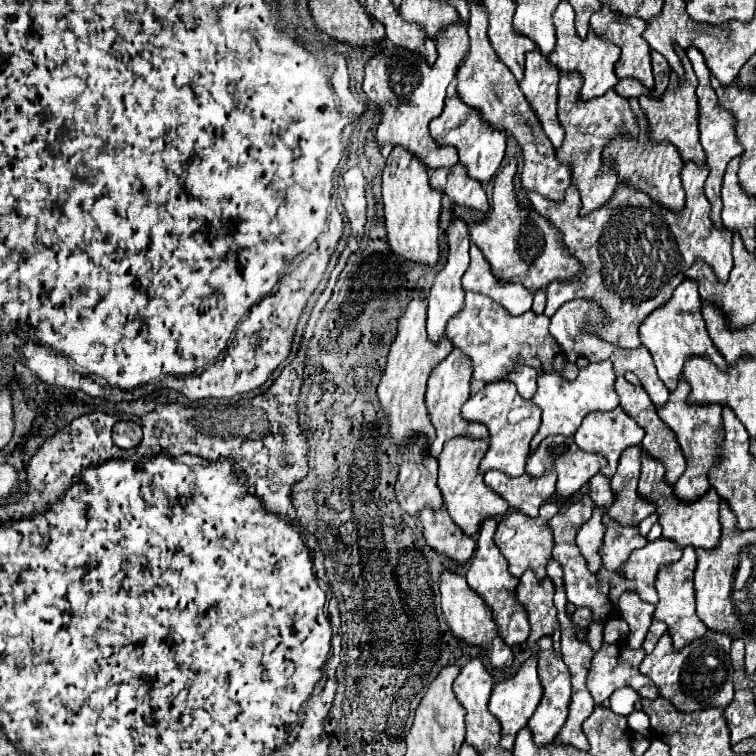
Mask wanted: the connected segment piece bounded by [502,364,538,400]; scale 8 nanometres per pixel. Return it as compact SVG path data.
M516 364L516 370L508 372L502 380L508 380L512 384L518 386L518 394L524 396L526 400L530 400L536 394L536 370L528 364Z

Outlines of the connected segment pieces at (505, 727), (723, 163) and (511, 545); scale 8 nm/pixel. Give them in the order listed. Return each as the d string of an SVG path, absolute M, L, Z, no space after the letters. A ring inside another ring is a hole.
M534 656L528 658L514 676L510 676L510 678L506 678L500 684L494 686L488 710L498 718L500 728L502 728L502 732L500 732L500 748L512 750L516 732L526 726L526 722L534 714L540 698L542 698L542 686L540 686L540 678L538 678L538 672L536 672L536 658Z
M688 48L686 50L690 62L692 62L692 68L698 76L698 128L700 128L700 144L706 152L706 158L708 158L708 168L710 168L710 174L708 174L708 180L706 180L706 186L704 186L704 192L706 192L706 198L710 200L712 204L712 210L710 210L710 218L714 222L714 226L720 226L724 228L722 224L722 218L720 218L720 212L722 212L722 198L720 198L720 190L722 190L722 176L724 176L724 170L728 166L728 162L736 156L742 154L742 146L736 142L736 134L734 134L734 120L732 120L732 114L724 112L720 106L718 106L718 98L716 98L716 92L714 88L710 86L710 72L708 72L708 66L704 62L704 56L696 50L696 48Z
M544 502L544 506L540 508L540 514L536 518L528 518L522 512L510 512L496 530L494 542L500 548L500 552L504 554L504 558L508 560L508 570L512 576L520 578L526 570L532 570L536 574L536 578L546 578L546 562L552 556L552 532L548 528L548 520L558 514L560 504L558 502Z

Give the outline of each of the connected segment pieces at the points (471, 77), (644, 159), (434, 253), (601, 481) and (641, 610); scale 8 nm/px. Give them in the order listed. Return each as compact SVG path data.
M472 4L470 6L470 18L468 18L468 36L470 36L470 52L462 66L458 68L458 96L472 108L476 108L486 124L494 130L508 132L522 148L522 172L520 172L520 184L522 192L538 192L540 196L548 200L562 200L568 186L570 186L570 170L568 166L560 164L556 160L556 150L552 148L552 142L544 134L534 110L528 106L514 74L500 62L496 52L490 46L490 40L486 36L488 18L486 18L484 4Z
M630 98L630 102L634 114L640 120L640 140L632 142L630 138L614 138L608 144L608 148L604 148L604 166L612 162L612 170L616 170L620 182L628 182L628 186L648 194L654 202L666 206L672 212L680 212L684 208L684 190L680 184L680 170L682 170L680 154L670 144L652 144L646 138L646 120L638 106L638 98Z
M394 148L388 156L382 174L382 198L384 220L388 230L390 250L410 262L434 268L440 256L438 248L438 214L440 214L440 190L432 190L428 184L428 170L420 160L404 148Z
M596 474L592 480L590 480L590 498L594 500L596 506L602 506L604 510L614 502L614 496L612 496L612 490L610 490L610 480L602 474Z
M622 594L620 598L620 616L630 624L630 634L628 634L628 646L640 648L642 640L652 624L652 614L654 606L642 602L636 594Z

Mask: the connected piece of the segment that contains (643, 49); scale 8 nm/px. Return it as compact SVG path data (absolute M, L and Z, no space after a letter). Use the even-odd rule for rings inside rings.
M602 6L598 12L592 14L590 26L598 38L604 38L604 40L608 40L620 48L622 54L620 54L620 60L616 62L616 68L614 68L618 80L634 78L634 80L642 82L648 90L652 90L654 88L654 76L652 76L652 66L650 66L650 46L642 36L646 30L646 22L640 18L624 18L624 16L612 14L612 10L608 6Z

